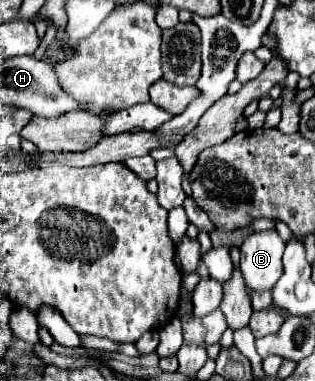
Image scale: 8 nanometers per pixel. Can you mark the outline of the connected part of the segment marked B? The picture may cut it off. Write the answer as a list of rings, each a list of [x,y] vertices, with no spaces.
[[[276,230],[252,232],[240,246],[240,270],[250,290],[270,290],[282,276],[284,240]]]

